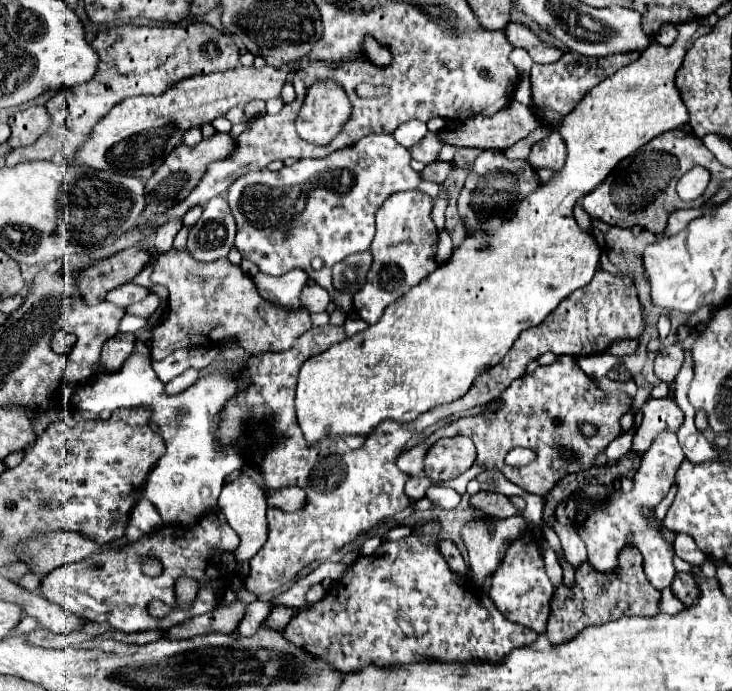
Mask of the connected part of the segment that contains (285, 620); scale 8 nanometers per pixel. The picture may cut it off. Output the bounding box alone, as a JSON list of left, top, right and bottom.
[266,605,310,629]

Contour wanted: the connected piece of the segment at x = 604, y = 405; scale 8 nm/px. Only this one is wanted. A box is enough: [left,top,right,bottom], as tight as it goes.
[396,355,632,501]

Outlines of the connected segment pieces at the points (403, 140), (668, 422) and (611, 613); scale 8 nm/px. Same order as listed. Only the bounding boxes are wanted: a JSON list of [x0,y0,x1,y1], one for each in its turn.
[[394,121,426,147],[630,397,684,455],[546,545,660,645]]

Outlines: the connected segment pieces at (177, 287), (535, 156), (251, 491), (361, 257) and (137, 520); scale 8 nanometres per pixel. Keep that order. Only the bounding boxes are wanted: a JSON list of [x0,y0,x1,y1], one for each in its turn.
[[150,249,312,361],[528,133,566,171],[220,472,268,561],[332,251,372,295],[130,499,162,533]]

